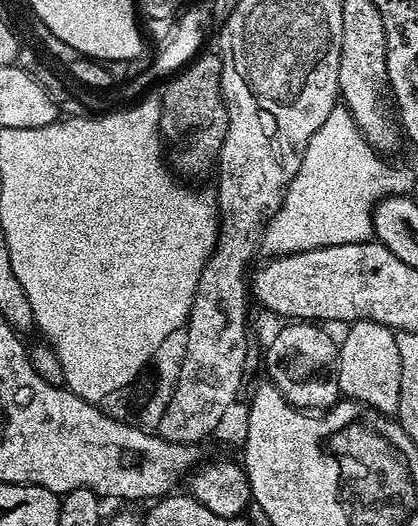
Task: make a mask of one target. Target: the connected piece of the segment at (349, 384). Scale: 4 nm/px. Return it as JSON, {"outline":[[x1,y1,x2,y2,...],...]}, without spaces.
{"outline":[[361,321,341,338,339,348,339,392,348,399,364,402,388,416,398,415,401,400,401,352,397,352,396,331,376,322]]}

